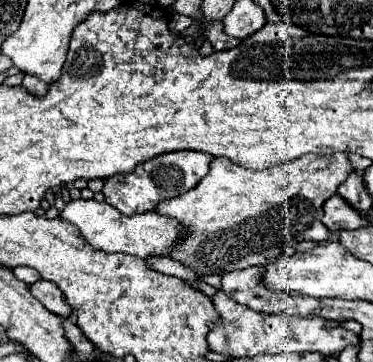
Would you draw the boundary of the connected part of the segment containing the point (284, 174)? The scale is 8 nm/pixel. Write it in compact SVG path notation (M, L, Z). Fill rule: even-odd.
M311 153L287 165L263 171L249 171L217 157L195 189L171 201L163 201L155 209L179 219L179 223L189 229L187 237L171 253L171 259L181 261L197 275L223 275L263 265L267 257L279 257L285 247L295 247L303 239L303 223L307 223L305 239L327 239L331 233L327 233L321 223L323 203L337 193L337 187L353 171L355 167L343 153L331 157Z

